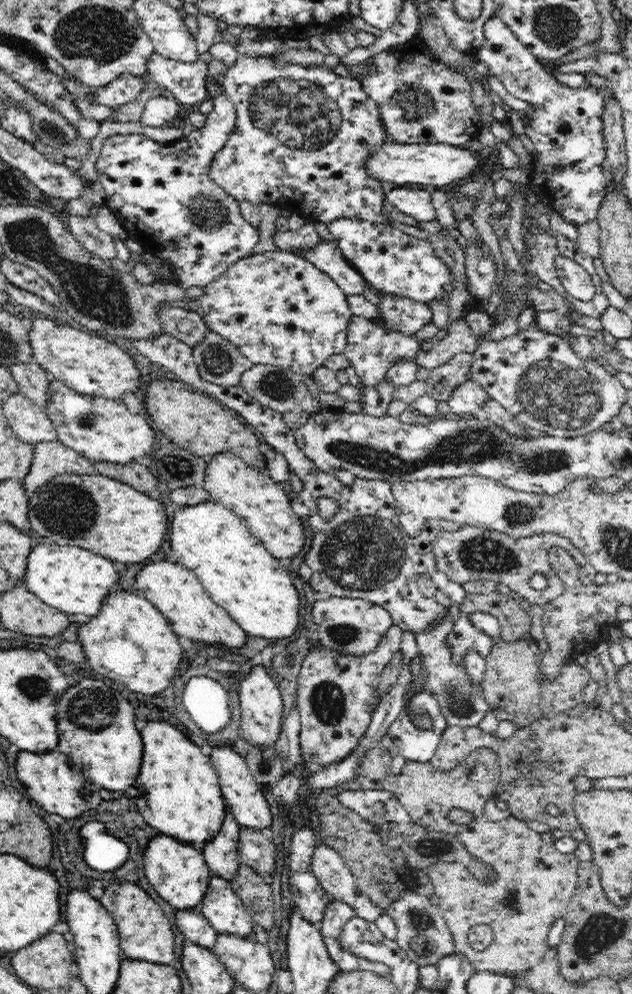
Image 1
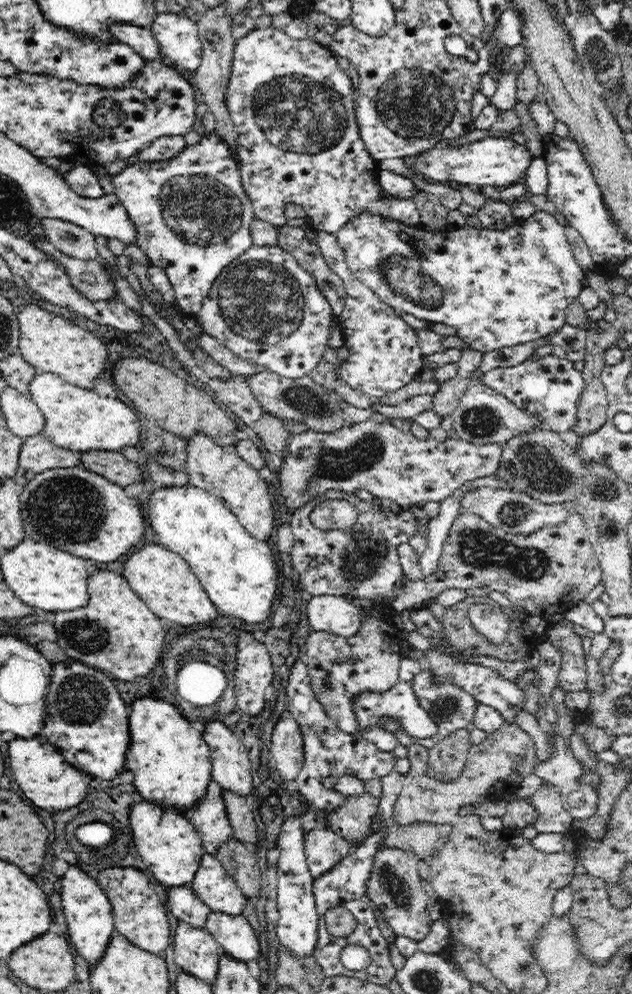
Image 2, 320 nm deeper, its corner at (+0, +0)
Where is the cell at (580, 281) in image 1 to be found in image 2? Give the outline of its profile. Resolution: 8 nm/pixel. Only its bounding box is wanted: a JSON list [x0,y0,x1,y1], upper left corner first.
[335,211,588,353]

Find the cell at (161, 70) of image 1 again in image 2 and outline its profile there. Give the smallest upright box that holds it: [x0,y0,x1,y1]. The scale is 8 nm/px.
[110,23,168,63]

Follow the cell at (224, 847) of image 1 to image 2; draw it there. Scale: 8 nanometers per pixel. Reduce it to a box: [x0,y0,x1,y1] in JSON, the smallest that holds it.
[187,779,233,855]

